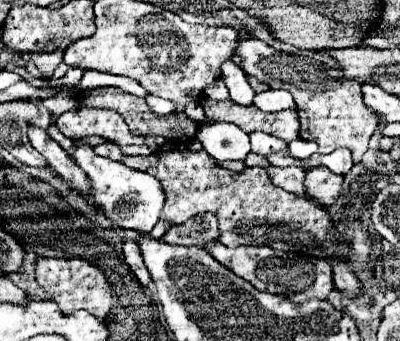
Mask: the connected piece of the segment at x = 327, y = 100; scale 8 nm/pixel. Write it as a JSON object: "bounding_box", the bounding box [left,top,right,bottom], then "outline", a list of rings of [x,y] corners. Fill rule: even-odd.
{"bounding_box":[235,38,379,162],"outline":[[[239,38],[235,56],[239,58],[239,66],[245,70],[245,74],[267,82],[271,88],[283,88],[293,94],[301,118],[299,136],[317,142],[319,154],[331,154],[337,148],[349,148],[353,162],[361,162],[361,156],[367,152],[369,138],[379,126],[379,120],[363,104],[359,82],[345,80],[339,68],[329,68],[309,56],[277,52],[255,38]]]}

